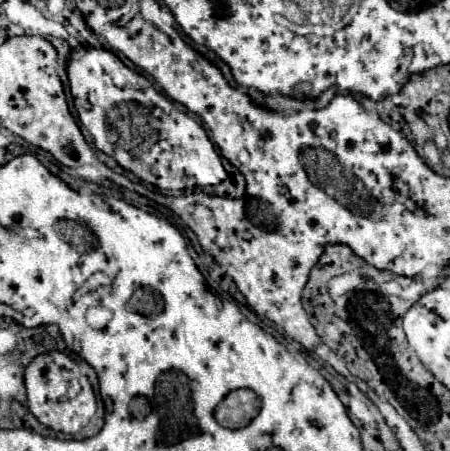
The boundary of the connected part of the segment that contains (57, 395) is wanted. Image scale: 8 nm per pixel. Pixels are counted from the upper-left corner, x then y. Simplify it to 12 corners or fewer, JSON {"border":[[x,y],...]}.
{"border":[[61,352],[25,368],[29,410],[63,434],[95,414],[95,394]]}

